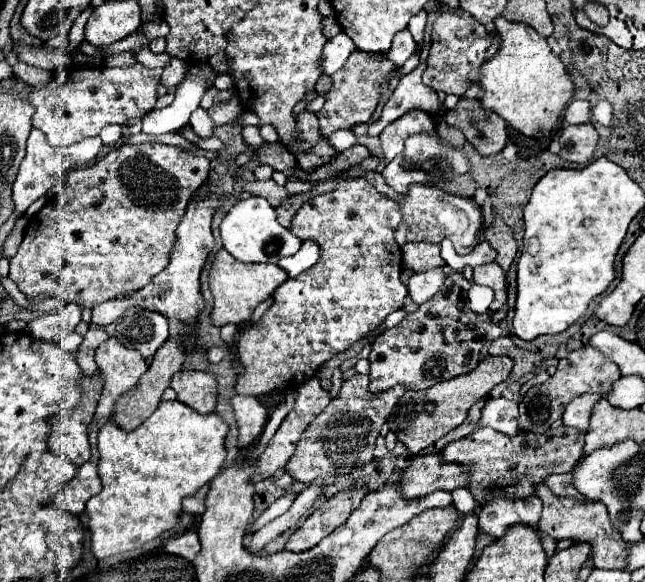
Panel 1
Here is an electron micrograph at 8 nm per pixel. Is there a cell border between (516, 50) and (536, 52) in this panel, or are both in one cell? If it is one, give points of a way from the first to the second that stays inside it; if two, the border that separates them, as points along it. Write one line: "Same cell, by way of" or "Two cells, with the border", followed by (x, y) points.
Same cell, by way of (526, 50)

